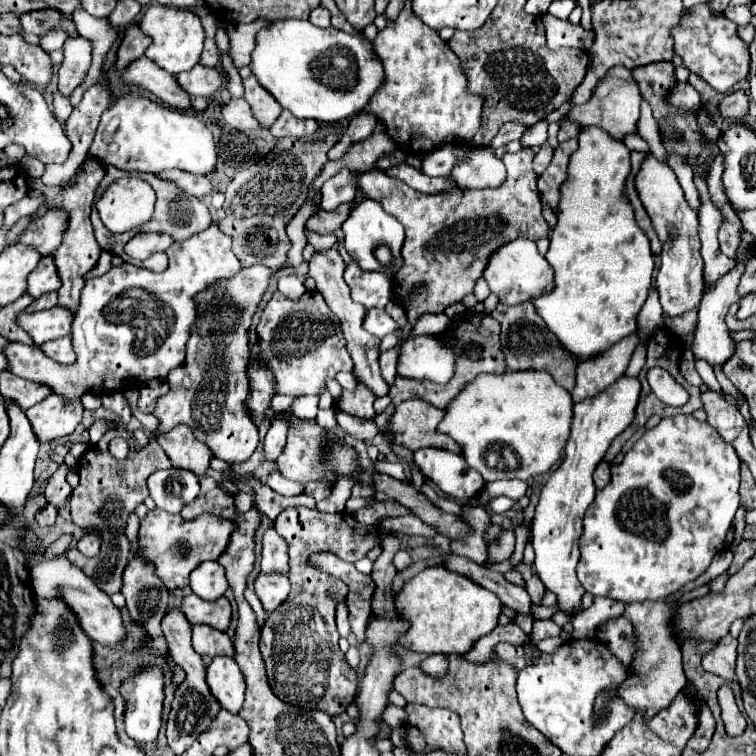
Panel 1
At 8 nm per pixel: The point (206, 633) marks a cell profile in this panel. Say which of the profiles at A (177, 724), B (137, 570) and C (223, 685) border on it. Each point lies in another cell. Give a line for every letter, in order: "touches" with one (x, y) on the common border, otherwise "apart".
A: touches (192, 644)
B: apart
C: touches (222, 654)

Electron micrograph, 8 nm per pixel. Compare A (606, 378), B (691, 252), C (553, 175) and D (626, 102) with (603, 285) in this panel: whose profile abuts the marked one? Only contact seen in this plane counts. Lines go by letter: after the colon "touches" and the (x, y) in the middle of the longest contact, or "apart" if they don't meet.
A: touches (609, 347)
B: touches (655, 270)
C: touches (566, 174)
D: touches (603, 130)

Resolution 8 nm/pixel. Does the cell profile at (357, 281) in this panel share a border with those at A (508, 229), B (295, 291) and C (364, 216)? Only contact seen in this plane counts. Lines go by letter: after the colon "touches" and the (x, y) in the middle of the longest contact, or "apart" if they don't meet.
A: touches (392, 288)
B: apart
C: touches (371, 270)

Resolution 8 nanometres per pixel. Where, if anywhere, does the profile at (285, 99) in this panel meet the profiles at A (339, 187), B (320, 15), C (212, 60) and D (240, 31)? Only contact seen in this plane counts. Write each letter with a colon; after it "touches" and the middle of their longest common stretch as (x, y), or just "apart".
A: apart
B: touches (317, 26)
C: apart
D: touches (256, 40)

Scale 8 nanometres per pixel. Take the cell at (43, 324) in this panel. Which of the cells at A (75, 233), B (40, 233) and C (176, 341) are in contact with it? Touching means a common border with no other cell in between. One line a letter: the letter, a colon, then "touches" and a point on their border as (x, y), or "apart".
A: touches (65, 307)
B: apart
C: touches (71, 323)

